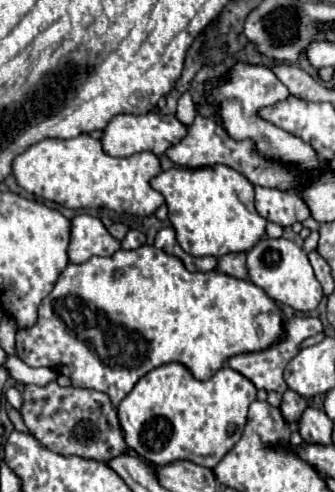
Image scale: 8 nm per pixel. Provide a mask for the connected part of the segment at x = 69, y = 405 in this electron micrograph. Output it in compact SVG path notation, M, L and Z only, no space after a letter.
M50 381L44 387L26 385L22 389L20 415L24 425L28 427L28 433L32 433L32 437L36 437L40 445L52 449L54 453L76 455L100 463L108 463L112 461L112 457L128 453L116 407L106 393L72 385L60 387L56 381Z

